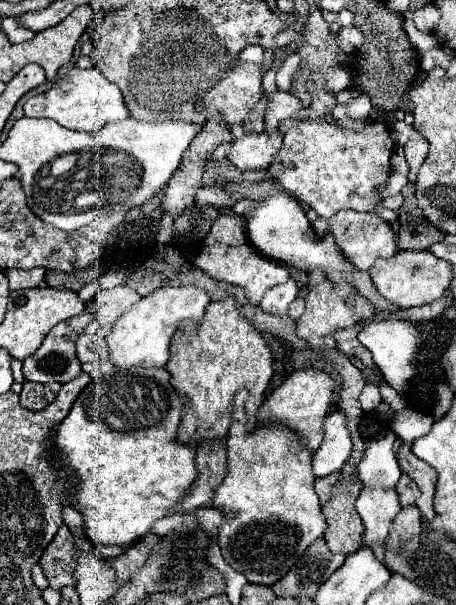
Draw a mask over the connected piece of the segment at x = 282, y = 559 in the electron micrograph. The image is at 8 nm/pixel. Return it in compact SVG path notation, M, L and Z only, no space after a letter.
M240 390L234 398L232 424L228 432L228 474L214 492L214 508L224 514L224 520L218 528L218 544L224 560L240 574L246 576L250 584L272 586L294 566L296 558L304 554L310 542L324 534L324 516L320 512L318 496L314 492L314 474L310 466L310 452L298 448L298 440L282 428L256 428L254 432L246 430L246 412L244 400L248 392Z

